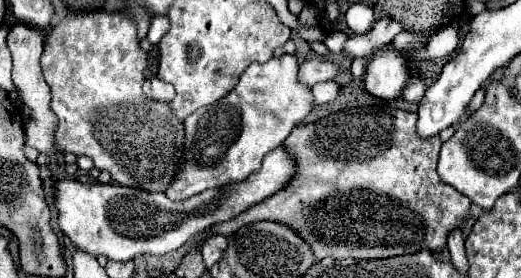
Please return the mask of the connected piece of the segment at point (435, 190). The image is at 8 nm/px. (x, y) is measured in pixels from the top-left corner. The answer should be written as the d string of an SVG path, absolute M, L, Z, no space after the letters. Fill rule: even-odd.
M351 108L345 112L337 112L337 114L329 114L317 122L311 124L299 124L295 126L295 130L289 134L287 142L283 142L285 150L291 154L291 158L295 158L295 176L289 180L289 184L285 188L281 188L279 192L275 192L273 196L265 198L263 202L251 206L249 210L245 210L243 214L239 214L237 218L229 220L229 222L221 222L217 226L213 226L211 230L203 232L197 236L195 246L191 246L193 250L199 250L203 246L203 240L209 236L231 236L235 230L239 230L241 226L247 226L251 222L261 222L261 220L269 220L269 222L279 222L285 224L287 228L291 228L303 242L307 242L315 254L315 260L323 260L323 258L335 258L335 260L345 260L345 258L355 258L355 260L375 260L375 258L389 258L389 256L401 256L401 254L415 254L419 250L423 250L425 246L431 252L439 252L445 242L447 242L447 234L455 228L461 228L467 214L469 214L469 198L463 198L463 194L459 194L455 188L447 186L441 182L441 178L437 176L437 156L441 150L441 140L439 136L429 138L427 142L423 142L417 134L415 134L415 122L417 122L417 114L413 112L403 112L403 110L393 110L393 108Z

